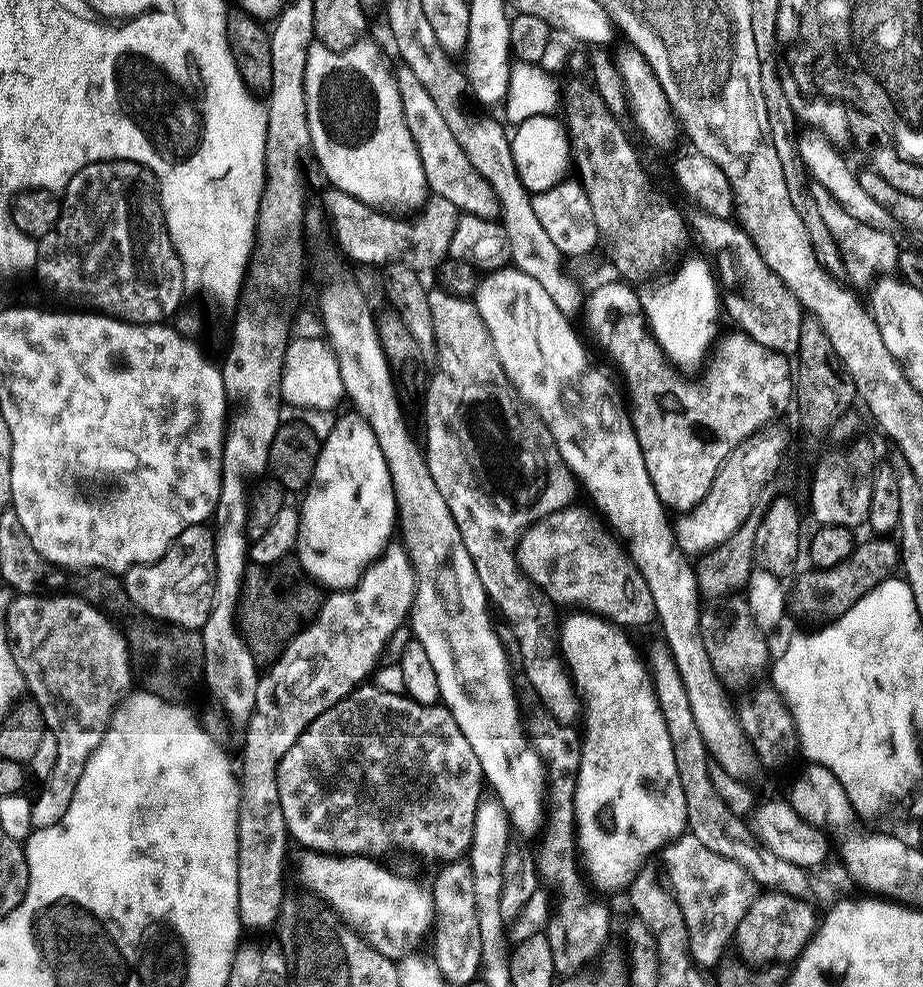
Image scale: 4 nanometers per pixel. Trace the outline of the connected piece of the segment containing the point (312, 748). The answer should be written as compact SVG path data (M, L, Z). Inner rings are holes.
M361 686L356 691L351 692L345 700L339 700L333 708L323 712L318 718L310 722L310 726L298 740L290 746L290 750L284 752L280 759L280 765L276 771L276 781L278 782L278 798L282 802L282 814L286 818L288 835L297 845L302 846L304 836L312 836L312 824L316 830L320 830L320 840L318 844L311 849L316 852L325 852L333 854L348 854L350 858L369 857L384 864L391 863L390 860L396 860L400 855L406 856L410 861L416 862L444 862L442 864L451 864L459 861L464 852L467 853L472 846L472 835L474 826L470 822L464 824L455 824L457 820L467 821L469 816L475 811L476 797L474 794L485 790L486 781L484 771L478 762L478 754L474 754L470 742L466 741L466 734L458 726L458 722L452 717L451 711L446 707L429 706L414 702L408 695L399 696L398 694L386 694L386 690L375 686ZM305 807L308 808L308 824L304 824Z

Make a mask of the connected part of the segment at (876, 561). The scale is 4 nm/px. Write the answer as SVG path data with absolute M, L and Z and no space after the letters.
M876 534L865 544L857 543L852 549L850 558L846 558L834 568L824 571L808 570L808 573L796 584L796 604L804 612L813 612L816 616L835 618L841 612L850 610L870 590L874 590L882 582L893 579L892 572L901 567L901 545L895 539Z

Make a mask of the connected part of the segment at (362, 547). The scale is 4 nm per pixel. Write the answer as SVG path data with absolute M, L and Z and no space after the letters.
M353 415L354 416L342 417L341 420L329 430L328 437L323 437L316 469L314 470L311 480L308 481L306 491L303 493L303 496L305 495L304 505L299 505L298 508L300 513L300 538L296 542L294 549L295 555L309 576L311 576L317 584L328 590L341 590L355 587L360 579L362 579L365 569L373 564L376 557L378 557L377 548L386 546L388 542L393 539L394 529L397 527L397 509L395 492L392 489L391 470L387 466L386 458L383 457L382 449L378 444L378 438L375 437L375 432L371 429L370 422L366 420L363 415Z

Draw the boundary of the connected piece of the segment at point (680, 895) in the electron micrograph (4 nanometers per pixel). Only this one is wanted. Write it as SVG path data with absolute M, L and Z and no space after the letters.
M690 834L682 835L667 844L662 849L663 856L662 876L664 880L668 879L666 888L676 900L677 906L681 908L682 918L685 919L693 965L700 970L703 968L715 969L716 965L725 959L724 947L733 943L738 930L738 922L742 922L746 910L753 902L754 881L745 868L738 866L738 862L734 862L730 858L722 858L722 854L714 854L714 850L706 850L706 846L702 846L702 842L698 842L698 838L694 838Z

